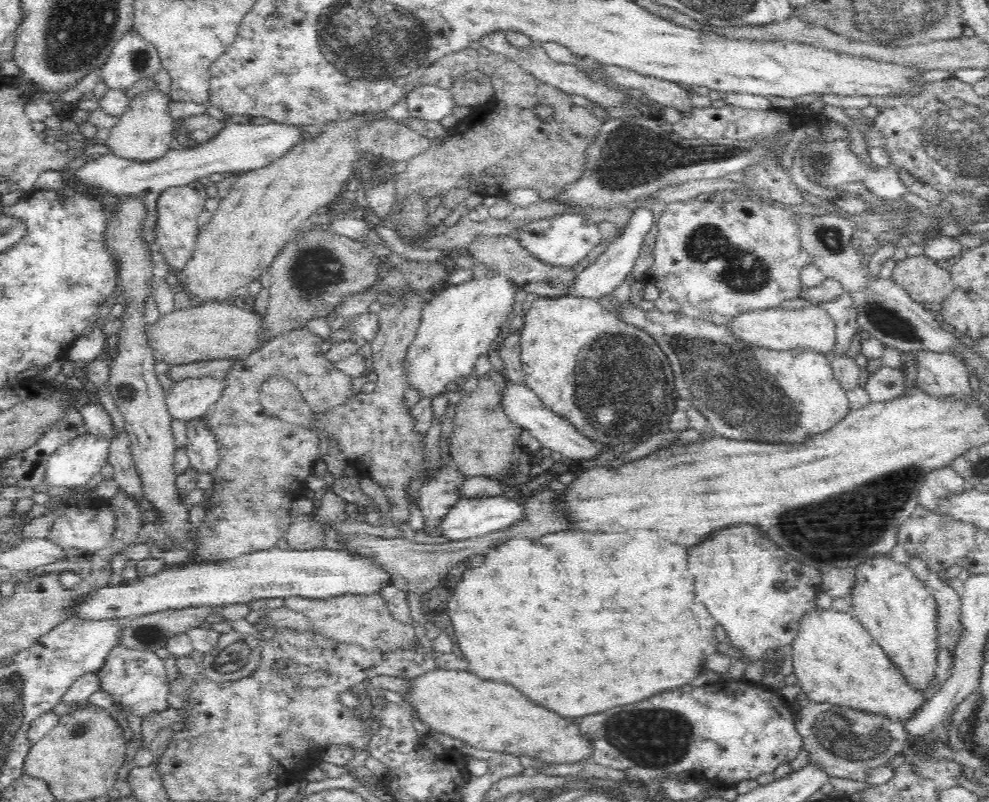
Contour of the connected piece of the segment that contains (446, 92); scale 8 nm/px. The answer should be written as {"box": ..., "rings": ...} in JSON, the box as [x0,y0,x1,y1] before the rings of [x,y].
{"box":[405,85,456,122],"rings":[[[422,85],[405,97],[407,113],[410,117],[426,122],[440,122],[450,116],[456,106],[450,88],[436,85]]]}

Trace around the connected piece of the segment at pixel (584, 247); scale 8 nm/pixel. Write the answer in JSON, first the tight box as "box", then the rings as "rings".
{"box":[516,214,602,268],"rings":[[[576,214],[532,222],[520,229],[516,237],[524,252],[540,259],[545,265],[572,268],[600,244],[602,236],[597,223],[586,220],[584,215]]]}

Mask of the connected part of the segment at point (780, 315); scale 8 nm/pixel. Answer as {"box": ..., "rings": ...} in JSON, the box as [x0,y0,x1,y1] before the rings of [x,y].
{"box":[728,305,836,355],"rings":[[[820,305],[806,306],[802,309],[774,307],[754,310],[741,314],[728,326],[738,337],[742,337],[751,345],[778,352],[810,350],[813,353],[827,355],[835,349],[836,345],[836,323],[832,315]]]}

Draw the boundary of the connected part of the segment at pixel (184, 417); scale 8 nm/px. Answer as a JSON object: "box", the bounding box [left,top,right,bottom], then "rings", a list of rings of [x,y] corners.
{"box":[165,376,222,424],"rings":[[[204,376],[180,380],[165,394],[168,413],[172,419],[185,424],[203,419],[212,404],[220,399],[222,389],[220,378]]]}

